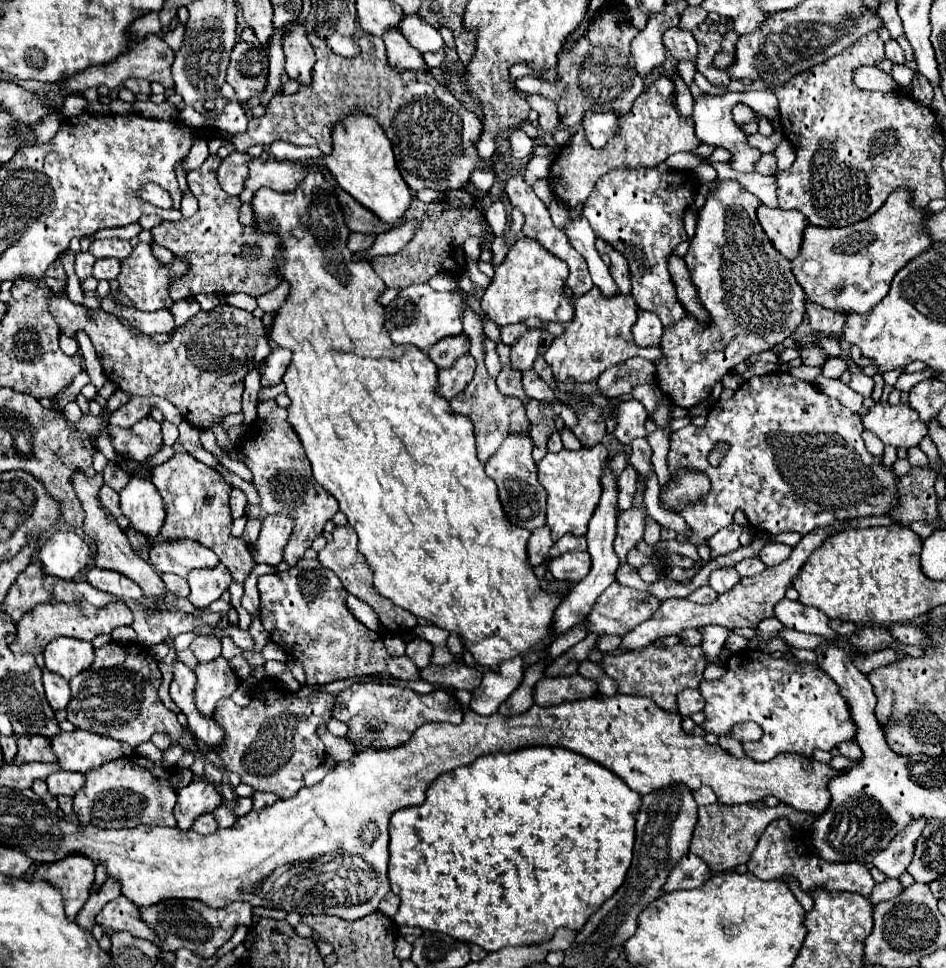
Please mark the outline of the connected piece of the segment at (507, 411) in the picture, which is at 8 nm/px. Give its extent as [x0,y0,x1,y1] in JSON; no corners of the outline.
[449,305,529,463]

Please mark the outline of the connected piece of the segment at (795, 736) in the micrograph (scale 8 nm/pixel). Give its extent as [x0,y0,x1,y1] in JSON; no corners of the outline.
[699,649,855,761]

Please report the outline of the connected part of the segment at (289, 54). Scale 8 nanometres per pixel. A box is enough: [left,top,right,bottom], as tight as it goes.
[283,23,315,85]

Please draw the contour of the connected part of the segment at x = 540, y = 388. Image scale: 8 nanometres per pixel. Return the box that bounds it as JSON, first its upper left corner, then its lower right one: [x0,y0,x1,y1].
[523,371,562,403]

